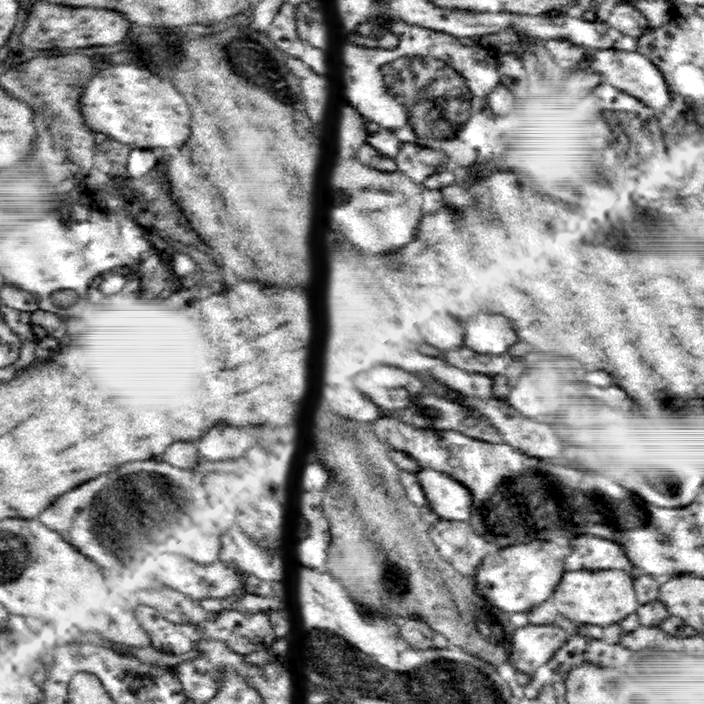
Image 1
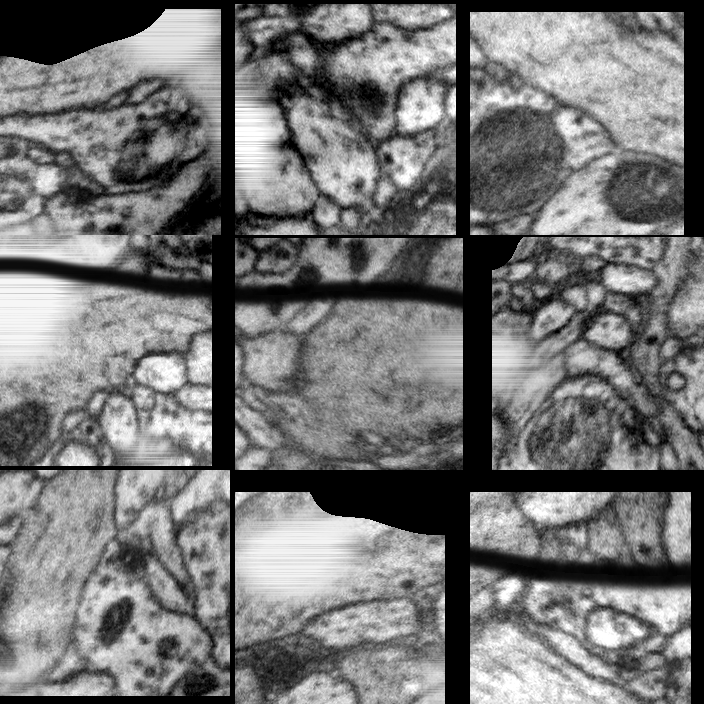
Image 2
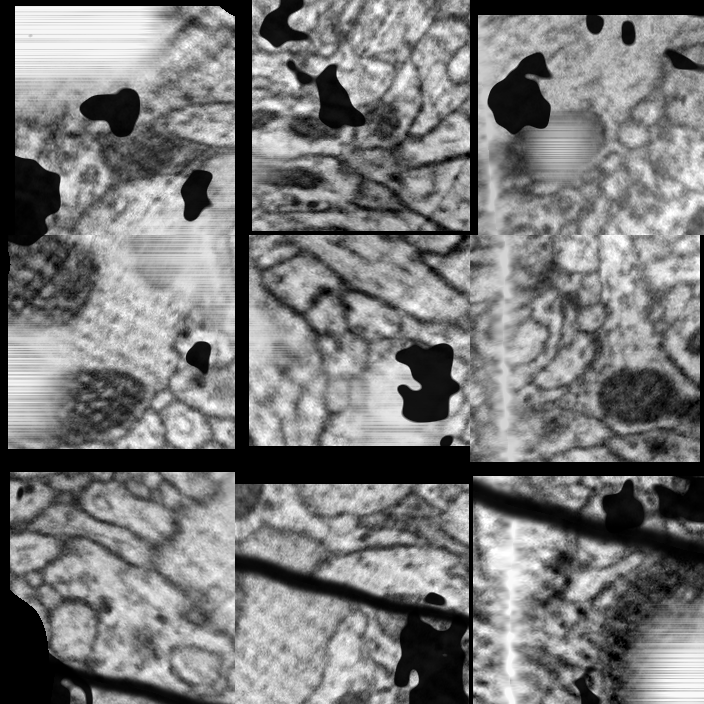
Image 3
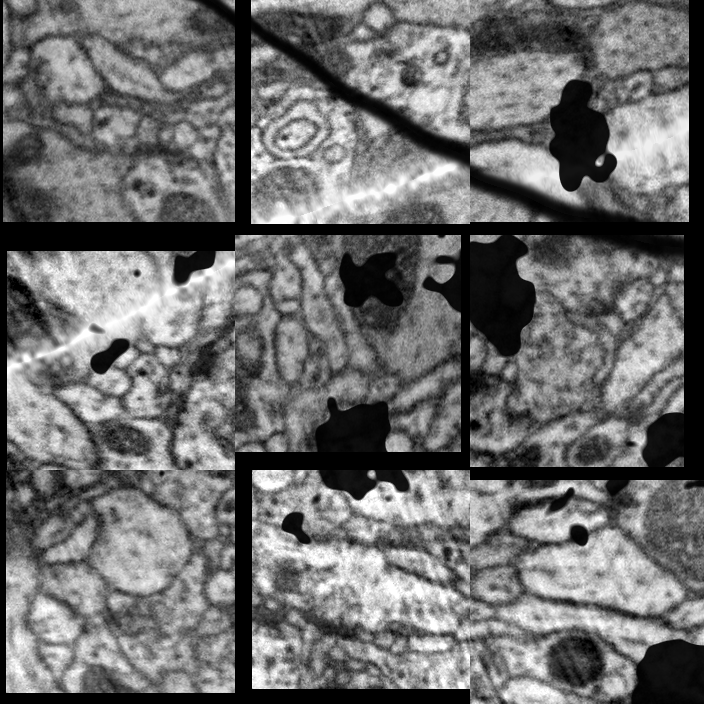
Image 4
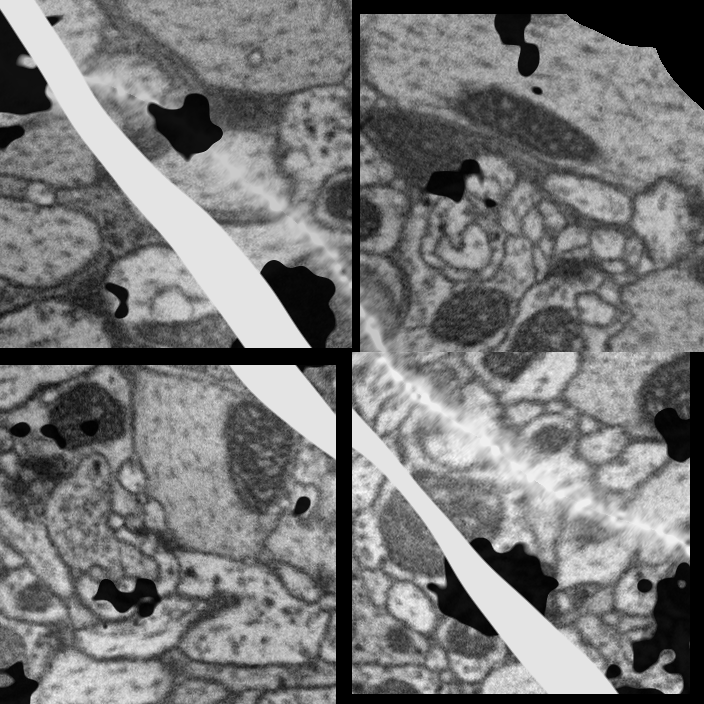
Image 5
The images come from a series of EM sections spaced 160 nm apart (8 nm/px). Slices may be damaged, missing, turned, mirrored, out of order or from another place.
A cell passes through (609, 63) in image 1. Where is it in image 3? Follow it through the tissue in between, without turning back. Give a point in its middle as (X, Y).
(74, 624)

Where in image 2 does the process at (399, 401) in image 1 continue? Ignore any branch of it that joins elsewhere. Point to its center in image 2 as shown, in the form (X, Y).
(157, 416)

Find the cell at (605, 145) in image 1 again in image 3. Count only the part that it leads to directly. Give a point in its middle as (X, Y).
(140, 609)

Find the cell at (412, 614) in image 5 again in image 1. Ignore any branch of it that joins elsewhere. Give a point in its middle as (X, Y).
(445, 496)

